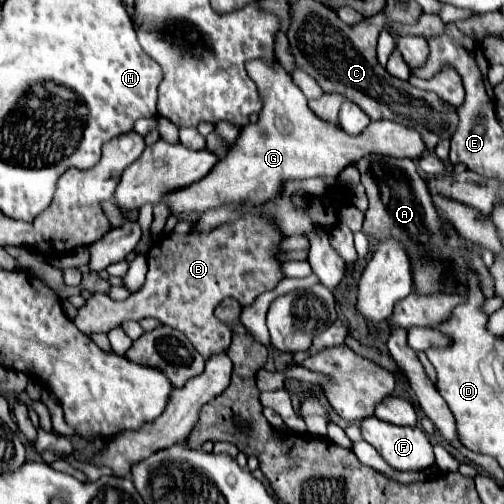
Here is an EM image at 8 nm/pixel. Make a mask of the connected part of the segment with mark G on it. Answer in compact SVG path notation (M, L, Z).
M259 59L249 61L247 73L259 87L259 95L263 99L263 109L259 113L257 123L249 123L249 125L241 127L239 137L231 145L227 157L223 161L219 161L207 177L203 177L199 183L193 183L185 189L171 191L171 193L163 195L161 203L165 203L169 207L171 215L183 215L183 213L203 215L203 213L207 213L211 209L219 209L219 207L233 207L241 213L249 213L259 205L275 201L283 191L283 185L285 185L283 181L299 181L299 179L309 179L309 177L337 177L347 165L357 163L365 155L385 155L385 157L389 155L389 157L397 157L397 159L405 159L405 157L419 159L427 151L427 149L423 149L423 141L419 139L419 133L411 131L399 123L373 121L365 127L363 133L353 137L353 135L347 135L341 127L319 119L309 109L307 97L299 91L299 87L293 83L291 75L287 75L285 69L277 61L273 65L263 63Z

